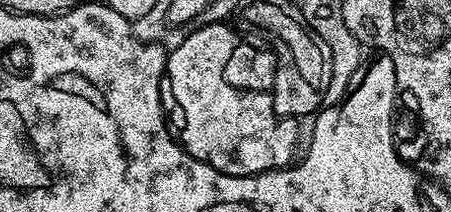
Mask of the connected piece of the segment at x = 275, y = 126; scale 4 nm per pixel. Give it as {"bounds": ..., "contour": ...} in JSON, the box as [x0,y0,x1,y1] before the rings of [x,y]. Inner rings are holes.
{"bounds":[167,22,298,176],"contour":[[[205,22],[202,25],[202,28],[186,34],[183,42],[179,42],[179,46],[167,56],[167,88],[173,91],[173,100],[181,107],[181,116],[185,119],[181,136],[179,132],[180,143],[197,160],[207,162],[228,176],[258,176],[261,172],[275,172],[278,168],[290,167],[298,155],[297,136],[293,133],[297,128],[296,122],[277,117],[272,98],[261,92],[265,90],[249,90],[242,95],[239,89],[231,86],[231,82],[227,82],[227,58],[231,58],[239,36],[225,22]]]}

